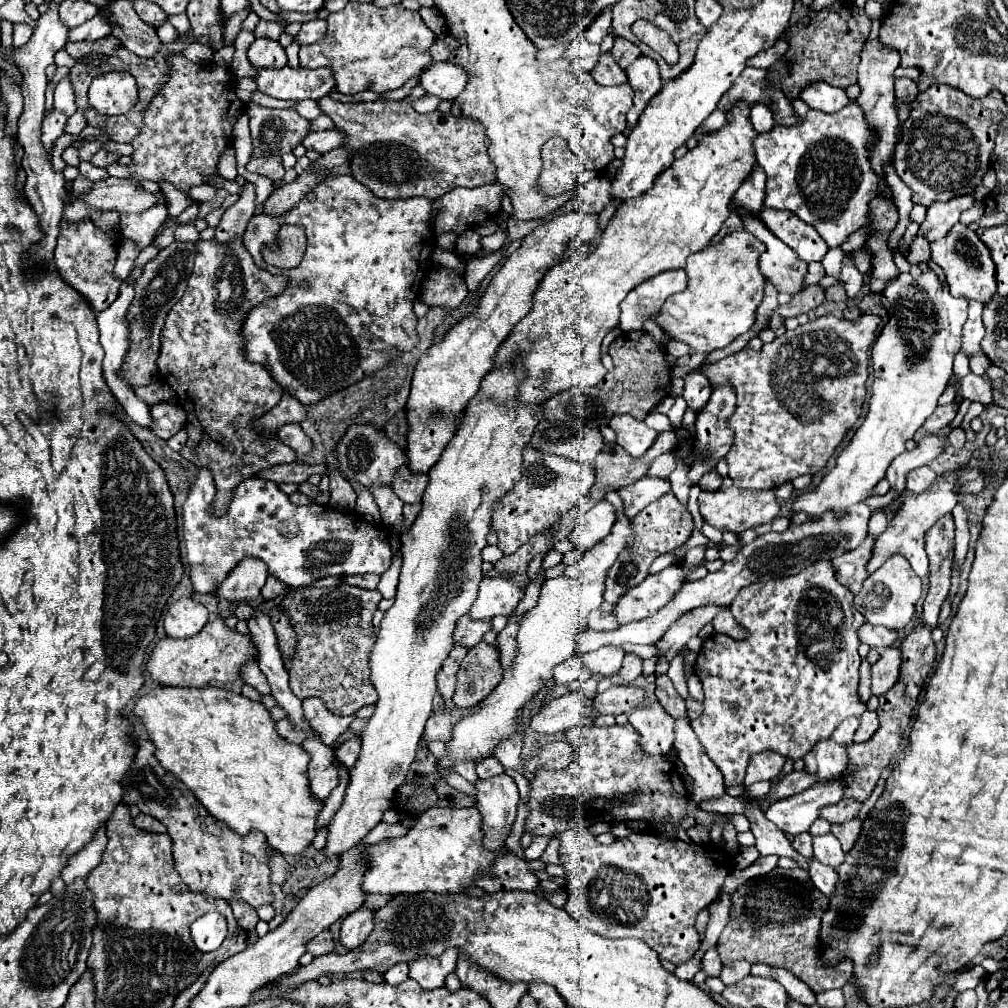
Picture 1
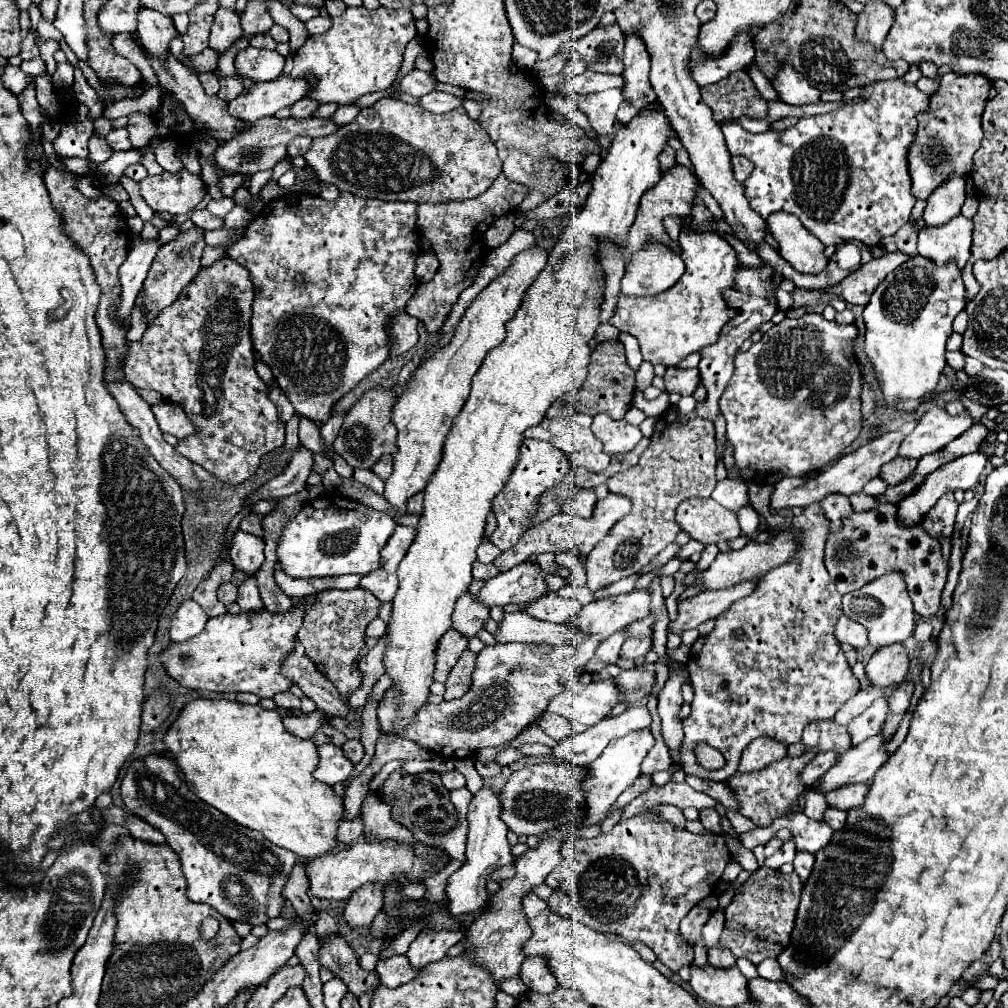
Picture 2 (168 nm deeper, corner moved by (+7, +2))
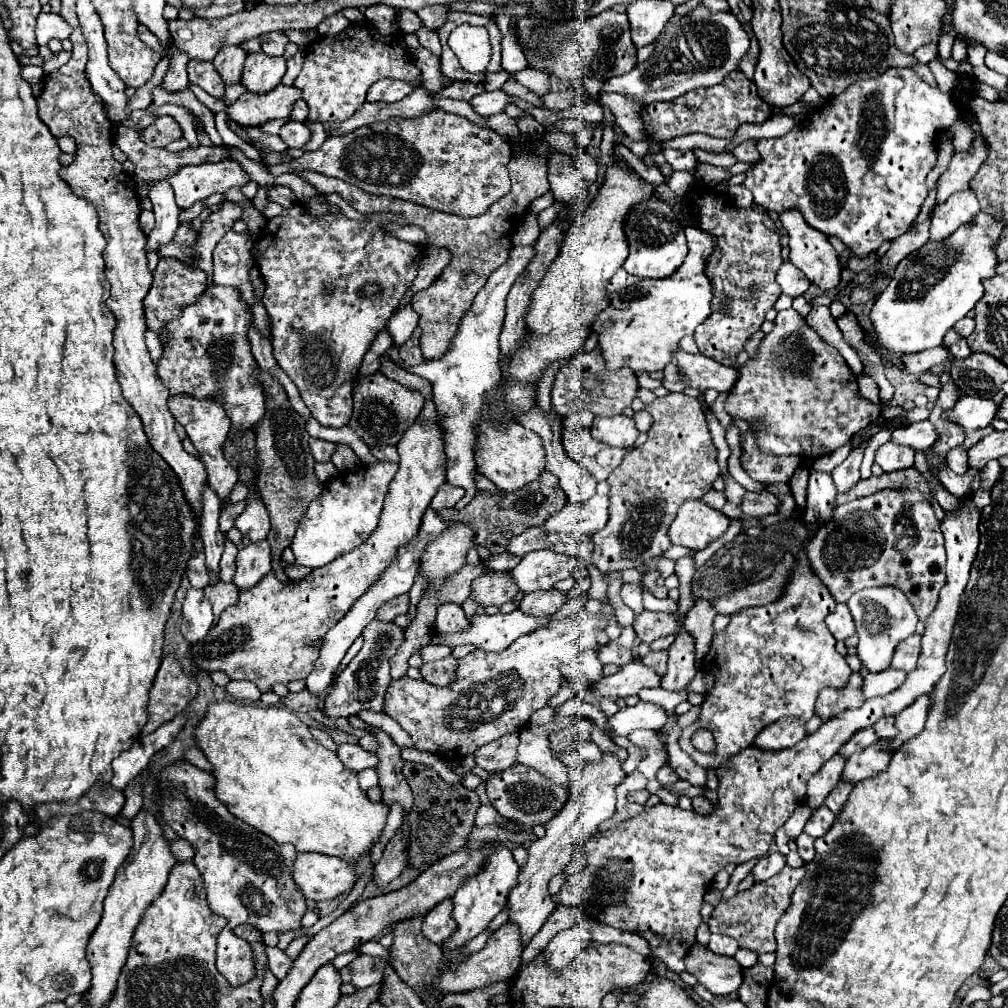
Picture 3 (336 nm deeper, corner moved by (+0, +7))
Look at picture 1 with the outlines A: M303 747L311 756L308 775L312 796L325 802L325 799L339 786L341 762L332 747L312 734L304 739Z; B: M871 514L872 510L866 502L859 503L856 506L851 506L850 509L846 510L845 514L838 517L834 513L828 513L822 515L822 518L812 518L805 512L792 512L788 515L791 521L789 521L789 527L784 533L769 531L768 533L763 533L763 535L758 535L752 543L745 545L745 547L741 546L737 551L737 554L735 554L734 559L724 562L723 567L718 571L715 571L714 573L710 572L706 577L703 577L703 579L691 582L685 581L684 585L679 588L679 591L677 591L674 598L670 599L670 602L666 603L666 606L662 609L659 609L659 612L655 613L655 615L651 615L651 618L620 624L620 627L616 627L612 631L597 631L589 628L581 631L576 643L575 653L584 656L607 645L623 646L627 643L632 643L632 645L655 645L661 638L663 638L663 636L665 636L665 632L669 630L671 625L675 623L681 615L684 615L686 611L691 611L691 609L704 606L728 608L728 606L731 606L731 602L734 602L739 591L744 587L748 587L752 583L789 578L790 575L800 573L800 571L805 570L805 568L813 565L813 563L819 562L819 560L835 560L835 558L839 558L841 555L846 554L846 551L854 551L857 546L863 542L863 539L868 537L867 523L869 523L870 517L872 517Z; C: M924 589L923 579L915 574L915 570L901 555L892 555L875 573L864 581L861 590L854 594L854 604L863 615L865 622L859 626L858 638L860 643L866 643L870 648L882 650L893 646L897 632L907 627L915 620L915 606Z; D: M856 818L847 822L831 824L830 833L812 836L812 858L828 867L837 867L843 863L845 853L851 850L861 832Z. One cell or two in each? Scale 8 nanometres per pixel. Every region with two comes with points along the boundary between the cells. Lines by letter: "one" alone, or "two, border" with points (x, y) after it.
A: one
B: one
C: two, border (865, 622), (878, 624), (896, 632)
D: two, border (830, 831), (840, 843), (844, 853)

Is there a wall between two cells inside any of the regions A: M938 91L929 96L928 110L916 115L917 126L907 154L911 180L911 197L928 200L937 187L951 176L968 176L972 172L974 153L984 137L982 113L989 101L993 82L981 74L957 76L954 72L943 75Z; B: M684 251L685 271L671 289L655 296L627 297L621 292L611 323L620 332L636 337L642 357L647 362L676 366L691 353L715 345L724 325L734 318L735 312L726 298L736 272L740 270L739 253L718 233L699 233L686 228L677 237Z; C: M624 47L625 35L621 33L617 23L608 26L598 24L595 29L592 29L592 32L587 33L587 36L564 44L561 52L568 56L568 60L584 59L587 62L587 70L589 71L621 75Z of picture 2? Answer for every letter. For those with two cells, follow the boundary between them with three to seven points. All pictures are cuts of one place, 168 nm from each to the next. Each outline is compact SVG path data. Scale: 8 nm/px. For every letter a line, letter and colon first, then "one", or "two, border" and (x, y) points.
A: one
B: one
C: one

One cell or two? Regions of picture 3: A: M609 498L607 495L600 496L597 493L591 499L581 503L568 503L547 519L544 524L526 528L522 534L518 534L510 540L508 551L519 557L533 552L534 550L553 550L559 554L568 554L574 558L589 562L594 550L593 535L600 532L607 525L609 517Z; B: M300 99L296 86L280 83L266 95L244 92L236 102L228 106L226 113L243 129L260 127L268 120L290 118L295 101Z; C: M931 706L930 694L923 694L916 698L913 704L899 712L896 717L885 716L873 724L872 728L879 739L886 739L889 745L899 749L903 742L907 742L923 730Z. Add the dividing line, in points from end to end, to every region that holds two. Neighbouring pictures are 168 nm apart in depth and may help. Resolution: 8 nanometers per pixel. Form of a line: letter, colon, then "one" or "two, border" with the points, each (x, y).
A: one
B: one
C: two, border (894, 717), (894, 726), (897, 729), (897, 733), (888, 741)

